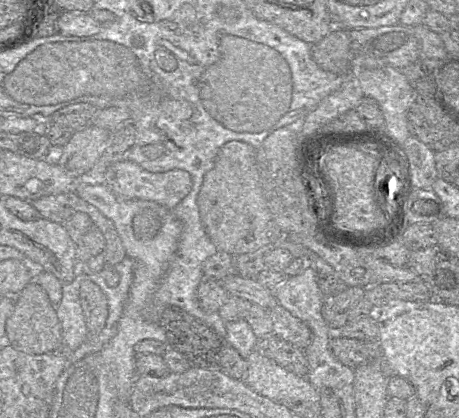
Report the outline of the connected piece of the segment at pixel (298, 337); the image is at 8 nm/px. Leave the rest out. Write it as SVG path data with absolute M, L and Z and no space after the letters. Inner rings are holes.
M279 303L270 310L270 317L273 323L273 334L302 350L310 345L312 333L309 327Z

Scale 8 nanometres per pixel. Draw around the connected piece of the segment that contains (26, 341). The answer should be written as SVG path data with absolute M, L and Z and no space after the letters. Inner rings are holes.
M30 282L15 298L15 307L6 321L5 343L27 354L59 351L62 345L62 326L54 306L40 284Z

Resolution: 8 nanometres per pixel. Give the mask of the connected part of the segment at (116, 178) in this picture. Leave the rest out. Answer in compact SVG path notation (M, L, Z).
M128 159L116 162L100 171L98 180L101 180L122 200L153 201L168 209L180 203L191 192L193 186L192 177L185 170L174 169L163 173L153 173Z

